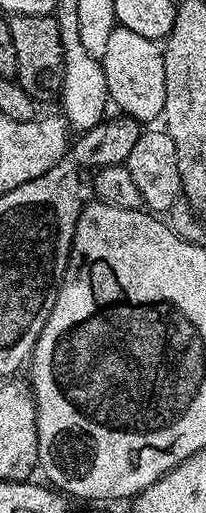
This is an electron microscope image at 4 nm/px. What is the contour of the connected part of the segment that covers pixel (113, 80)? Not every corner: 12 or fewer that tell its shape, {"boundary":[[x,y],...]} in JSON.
{"boundary":[[116,25],[103,59],[109,101],[153,124],[165,112],[162,47]]}

